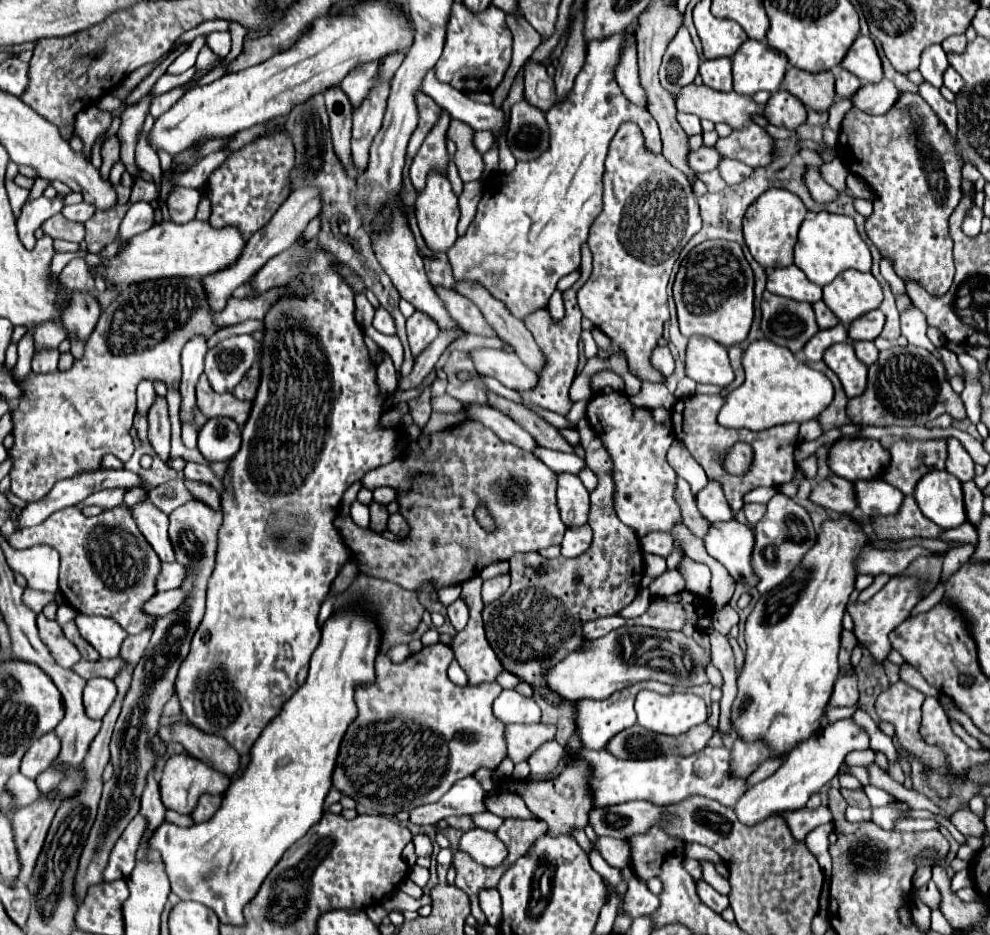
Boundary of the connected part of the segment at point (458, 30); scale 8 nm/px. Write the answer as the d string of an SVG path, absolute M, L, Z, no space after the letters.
M454 2L452 20L446 30L444 52L436 64L436 78L460 92L492 92L504 78L512 56L512 34L506 26L506 14L490 4L482 12L468 10Z

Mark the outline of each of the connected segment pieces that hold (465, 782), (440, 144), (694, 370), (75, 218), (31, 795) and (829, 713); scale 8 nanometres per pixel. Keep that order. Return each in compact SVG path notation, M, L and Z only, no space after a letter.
M468 776L456 782L456 786L452 786L452 790L444 794L438 802L414 808L410 812L410 822L424 826L424 824L436 824L438 820L450 816L480 814L486 812L484 800L486 800L484 788L474 776Z
M442 110L440 118L432 126L432 130L428 132L426 140L422 142L420 150L416 152L416 156L410 164L410 182L416 190L424 188L426 176L430 170L446 172L446 166L450 160L450 156L446 152L446 144L444 144L448 124L450 124L450 114L448 114L448 110Z
M692 336L686 348L686 376L702 384L728 386L734 380L728 348L706 336Z
M80 202L80 204L74 204L74 206L64 206L62 208L62 214L70 220L70 222L86 222L92 218L92 214L96 212L96 206L88 204L88 202Z
M20 772L14 774L8 780L6 792L12 794L12 800L14 800L16 810L20 810L20 808L24 808L24 806L28 806L28 804L32 804L32 802L36 802L36 800L42 798L36 782L30 780L30 778L24 778L24 774L20 774Z
M856 704L856 706L852 707L841 707L841 708L835 708L828 706L826 709L826 720L827 720L827 725L833 724L834 722L851 717L852 714L854 713L854 710L858 708L859 704Z

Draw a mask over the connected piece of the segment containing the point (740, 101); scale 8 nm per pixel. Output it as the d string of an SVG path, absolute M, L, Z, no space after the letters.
M688 84L676 94L678 112L690 112L712 122L726 122L732 128L742 128L752 114L762 114L764 108L748 96L736 92L718 92L708 86Z

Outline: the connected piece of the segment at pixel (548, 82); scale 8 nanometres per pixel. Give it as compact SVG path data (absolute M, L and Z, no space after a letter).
M528 60L524 64L524 98L538 106L542 112L554 106L554 80L546 72L546 64Z

